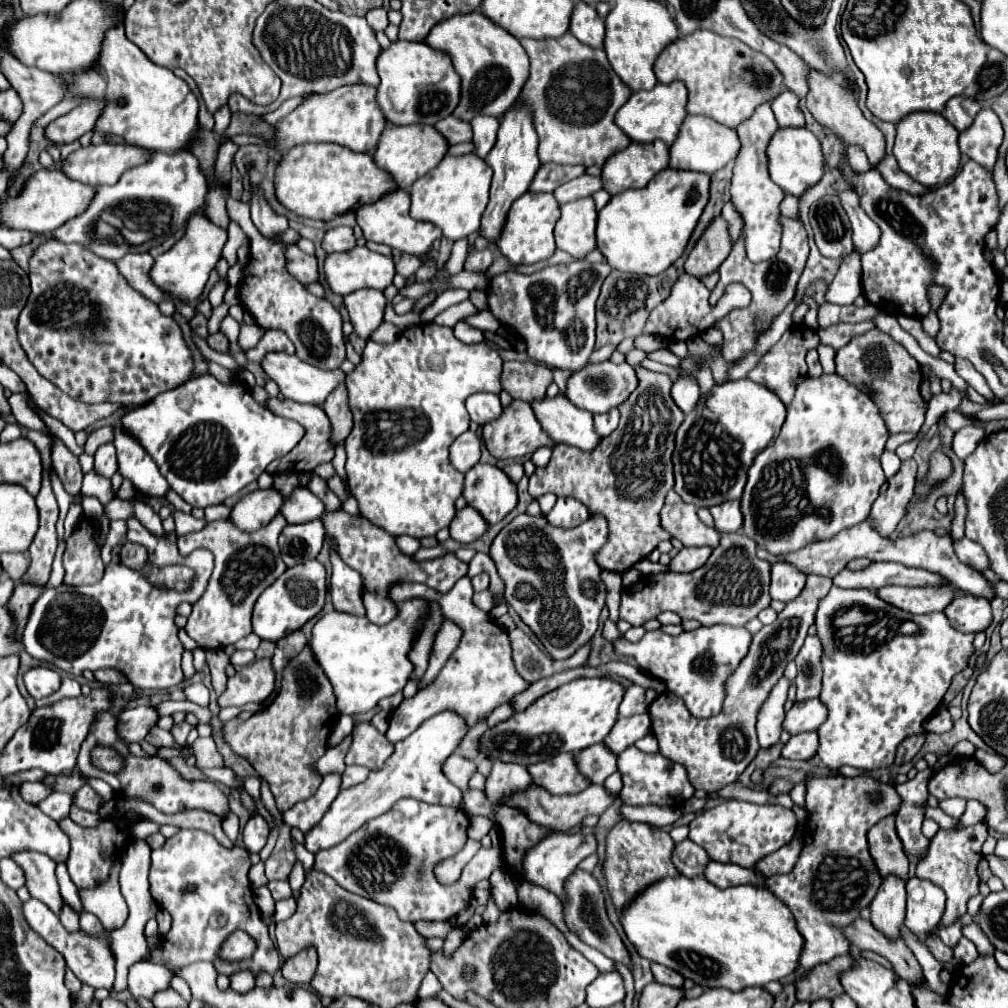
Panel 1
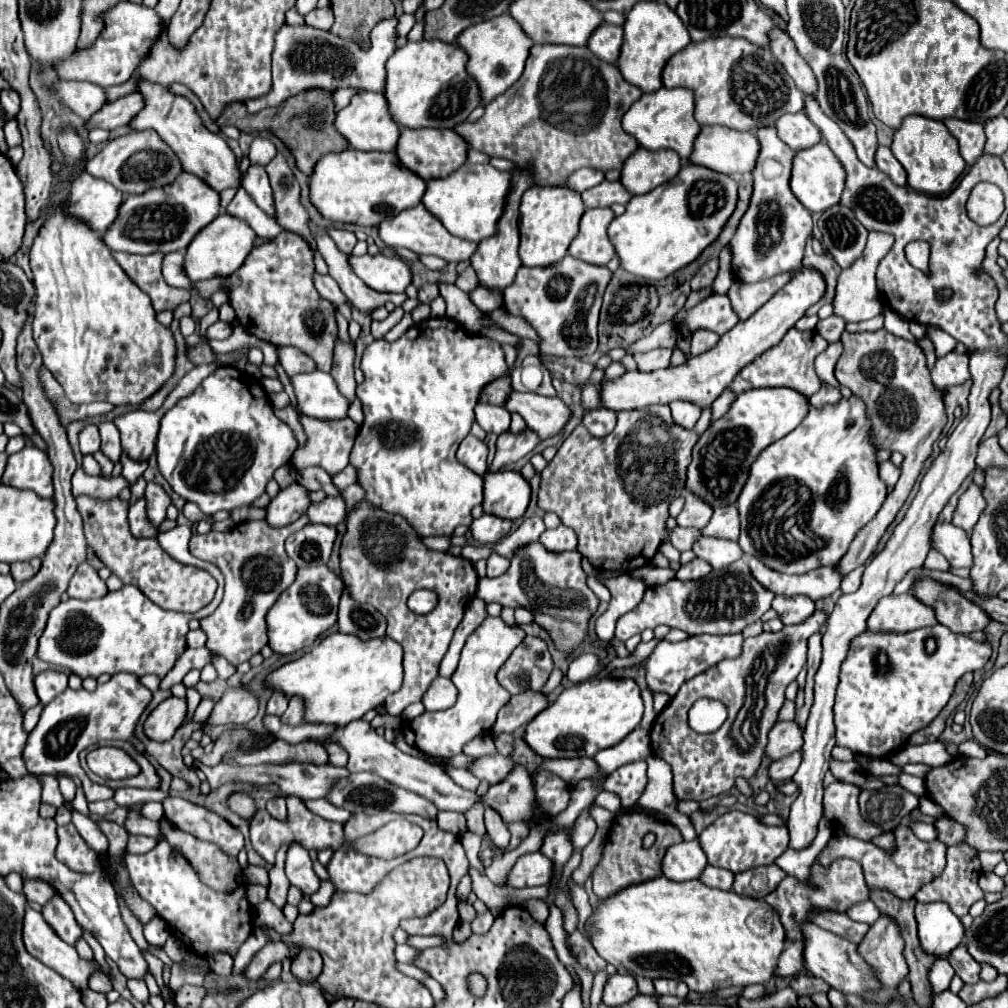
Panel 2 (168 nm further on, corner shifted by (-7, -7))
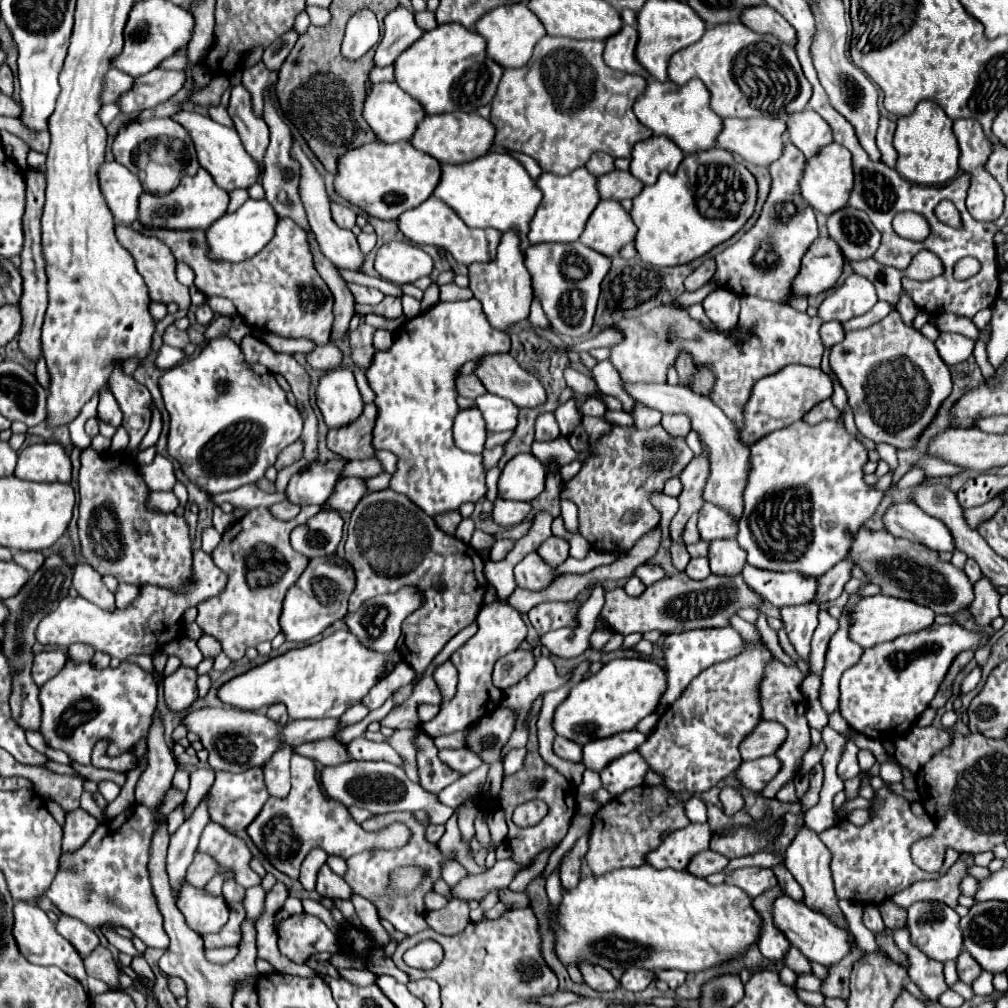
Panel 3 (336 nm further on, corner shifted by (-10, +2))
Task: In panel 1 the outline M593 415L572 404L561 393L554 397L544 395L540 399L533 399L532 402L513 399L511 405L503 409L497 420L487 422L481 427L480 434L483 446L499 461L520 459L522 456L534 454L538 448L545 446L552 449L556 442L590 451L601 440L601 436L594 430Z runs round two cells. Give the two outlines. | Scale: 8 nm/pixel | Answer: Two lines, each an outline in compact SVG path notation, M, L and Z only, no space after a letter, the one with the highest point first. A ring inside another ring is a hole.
M564 394L544 395L530 402L533 415L543 432L556 442L563 442L583 451L593 450L601 436L593 426L593 415L571 403Z
M515 401L511 402L508 408L503 409L501 416L497 420L487 422L480 430L483 446L499 461L502 460L516 460L522 456L529 456L534 454L538 448L549 446L551 449L555 443L537 422L537 418L533 415L530 402Z

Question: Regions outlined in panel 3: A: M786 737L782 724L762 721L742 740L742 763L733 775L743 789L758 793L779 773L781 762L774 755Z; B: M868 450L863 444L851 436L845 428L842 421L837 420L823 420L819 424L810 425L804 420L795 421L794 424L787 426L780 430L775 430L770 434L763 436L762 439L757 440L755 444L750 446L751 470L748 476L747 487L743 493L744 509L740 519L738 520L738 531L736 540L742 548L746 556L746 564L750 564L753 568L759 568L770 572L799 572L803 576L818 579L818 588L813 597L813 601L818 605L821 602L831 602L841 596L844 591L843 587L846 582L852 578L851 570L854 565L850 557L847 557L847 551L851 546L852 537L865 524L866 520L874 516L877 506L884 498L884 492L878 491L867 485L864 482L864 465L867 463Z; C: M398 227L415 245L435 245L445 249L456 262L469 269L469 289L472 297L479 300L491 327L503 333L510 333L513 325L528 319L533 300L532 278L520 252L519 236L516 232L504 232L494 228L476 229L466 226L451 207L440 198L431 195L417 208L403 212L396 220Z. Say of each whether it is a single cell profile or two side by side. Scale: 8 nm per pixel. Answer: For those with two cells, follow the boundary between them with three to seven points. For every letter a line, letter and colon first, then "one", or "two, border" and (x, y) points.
A: two, border (773, 755), (765, 755), (749, 761), (742, 761)
B: two, border (846, 557), (840, 559), (817, 578)
C: two, border (503, 233), (496, 248), (495, 257), (492, 260), (474, 262), (468, 267)

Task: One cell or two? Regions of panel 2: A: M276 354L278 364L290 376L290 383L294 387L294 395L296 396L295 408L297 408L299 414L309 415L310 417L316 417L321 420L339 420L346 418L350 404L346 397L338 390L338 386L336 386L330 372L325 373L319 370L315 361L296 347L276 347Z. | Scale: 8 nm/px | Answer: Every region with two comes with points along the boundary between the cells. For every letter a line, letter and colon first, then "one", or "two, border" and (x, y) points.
A: two, border (317, 369), (300, 372), (290, 377)

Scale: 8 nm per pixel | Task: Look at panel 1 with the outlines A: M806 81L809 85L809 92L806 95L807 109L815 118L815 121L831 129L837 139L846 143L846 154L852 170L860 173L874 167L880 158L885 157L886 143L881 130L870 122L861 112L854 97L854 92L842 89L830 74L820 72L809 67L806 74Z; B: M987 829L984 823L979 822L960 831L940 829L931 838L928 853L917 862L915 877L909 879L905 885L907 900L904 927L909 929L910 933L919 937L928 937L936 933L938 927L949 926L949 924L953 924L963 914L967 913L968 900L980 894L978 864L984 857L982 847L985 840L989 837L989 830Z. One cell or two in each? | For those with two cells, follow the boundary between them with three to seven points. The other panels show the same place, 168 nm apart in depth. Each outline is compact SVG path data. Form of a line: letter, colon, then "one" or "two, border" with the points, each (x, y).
A: two, border (848, 146), (858, 144), (872, 166)
B: two, border (915, 877), (928, 880), (937, 885), (945, 894), (945, 908), (939, 922), (940, 925)

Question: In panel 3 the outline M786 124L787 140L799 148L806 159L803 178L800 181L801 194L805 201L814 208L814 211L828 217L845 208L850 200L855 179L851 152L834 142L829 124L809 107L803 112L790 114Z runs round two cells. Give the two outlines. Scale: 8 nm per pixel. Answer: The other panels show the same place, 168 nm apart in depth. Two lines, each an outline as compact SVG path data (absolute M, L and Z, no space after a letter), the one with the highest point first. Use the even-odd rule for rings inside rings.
M809 107L803 112L790 114L786 124L787 140L803 152L806 161L813 159L821 149L834 141L829 124Z
M833 141L832 144L821 149L813 159L806 161L803 178L800 181L801 194L814 211L829 217L848 205L852 188L854 188L854 179L851 152Z

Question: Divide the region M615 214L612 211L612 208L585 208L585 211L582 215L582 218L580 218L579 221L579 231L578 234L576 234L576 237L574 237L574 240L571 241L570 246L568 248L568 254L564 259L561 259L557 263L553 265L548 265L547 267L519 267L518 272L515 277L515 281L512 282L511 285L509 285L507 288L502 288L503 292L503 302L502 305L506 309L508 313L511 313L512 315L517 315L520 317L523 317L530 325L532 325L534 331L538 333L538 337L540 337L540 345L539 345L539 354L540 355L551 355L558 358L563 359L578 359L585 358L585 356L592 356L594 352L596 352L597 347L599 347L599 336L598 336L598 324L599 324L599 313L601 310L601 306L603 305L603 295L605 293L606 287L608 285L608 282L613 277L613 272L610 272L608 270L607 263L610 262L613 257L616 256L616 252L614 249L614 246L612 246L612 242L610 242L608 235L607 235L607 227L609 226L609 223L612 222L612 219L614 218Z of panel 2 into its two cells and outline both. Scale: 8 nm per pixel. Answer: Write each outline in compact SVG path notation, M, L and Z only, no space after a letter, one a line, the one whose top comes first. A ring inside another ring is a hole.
M585 208L578 234L571 241L568 254L592 265L607 266L616 256L607 235L607 227L614 216L612 208Z
M567 254L564 259L547 267L519 267L515 281L507 288L502 288L502 305L508 313L523 317L532 325L540 337L540 355L569 360L585 358L592 356L599 347L599 313L603 305L603 295L612 277L613 272L608 270L608 266L592 265Z

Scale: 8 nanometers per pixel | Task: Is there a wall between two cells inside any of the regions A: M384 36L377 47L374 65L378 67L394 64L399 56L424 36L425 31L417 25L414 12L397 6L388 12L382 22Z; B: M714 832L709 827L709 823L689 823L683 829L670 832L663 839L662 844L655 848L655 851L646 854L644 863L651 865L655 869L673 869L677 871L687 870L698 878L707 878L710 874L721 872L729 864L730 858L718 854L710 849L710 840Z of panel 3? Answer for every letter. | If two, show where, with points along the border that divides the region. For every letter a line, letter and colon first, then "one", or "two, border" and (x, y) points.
A: one
B: two, border (709, 849), (699, 851), (686, 864), (685, 869)

